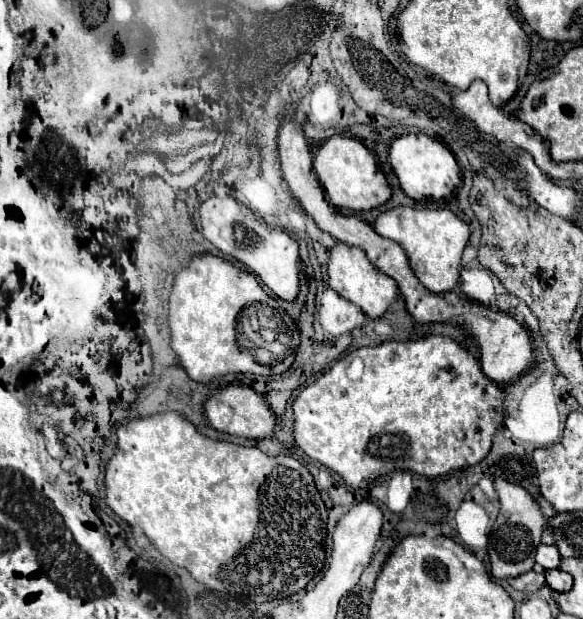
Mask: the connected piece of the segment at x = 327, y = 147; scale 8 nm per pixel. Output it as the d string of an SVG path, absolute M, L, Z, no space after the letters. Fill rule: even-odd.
M343 135L329 137L315 151L313 173L317 175L327 201L335 207L367 211L383 205L391 195L385 173L377 173L377 161L373 153L355 137L343 137Z

